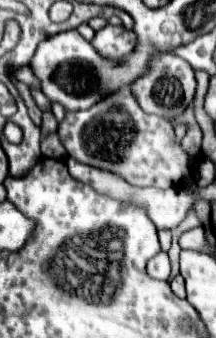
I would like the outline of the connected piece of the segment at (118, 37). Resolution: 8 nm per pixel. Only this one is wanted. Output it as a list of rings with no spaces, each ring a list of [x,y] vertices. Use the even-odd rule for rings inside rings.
[[[108,24],[106,28],[102,28],[94,34],[90,44],[94,46],[94,50],[102,58],[122,62],[136,48],[136,34],[126,30],[124,26],[110,26]]]

